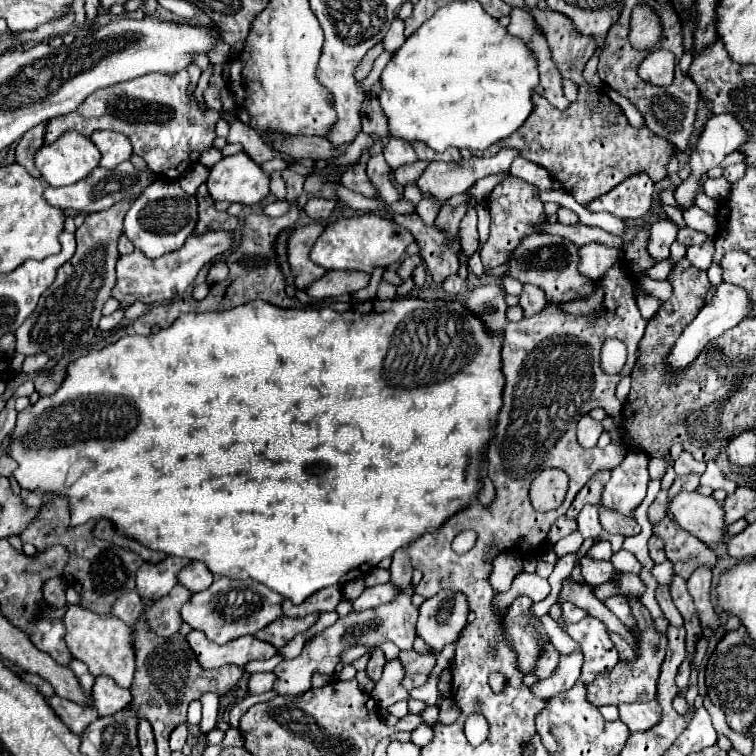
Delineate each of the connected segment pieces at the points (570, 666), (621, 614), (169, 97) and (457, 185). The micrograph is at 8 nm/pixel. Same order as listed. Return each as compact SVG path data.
M579 651L559 653L559 663L557 663L557 669L553 671L553 675L531 685L533 695L539 699L549 699L549 695L553 695L557 691L565 691L579 679L581 663L583 663L583 655Z
M611 595L609 599L605 599L605 605L621 619L623 625L633 627L633 617L629 617L629 603L623 595Z
M181 71L181 75L175 75L173 79L167 75L145 75L141 79L99 89L91 93L77 111L51 119L45 127L43 143L53 143L67 131L77 131L85 137L103 129L119 131L131 139L135 153L147 161L153 173L177 179L191 163L199 161L201 151L211 147L215 139L215 123L221 117L219 111L201 111L197 101L187 97L187 87L189 75L187 71Z
M501 149L493 157L471 157L459 163L429 163L425 173L417 179L417 187L423 195L431 195L439 205L457 193L465 193L477 179L505 173L511 161L517 157L513 149Z

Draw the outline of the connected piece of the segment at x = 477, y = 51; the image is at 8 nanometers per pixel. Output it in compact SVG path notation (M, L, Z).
M455 1L449 3L441 9L435 11L435 15L431 19L427 19L413 35L407 37L407 41L393 53L393 57L389 59L389 63L385 65L383 73L381 73L381 93L379 93L379 105L389 121L389 133L391 137L403 139L407 143L425 143L427 147L431 147L437 153L443 153L447 147L459 147L459 149L487 149L489 145L509 137L513 131L517 131L523 121L531 115L533 111L533 103L531 103L531 93L533 87L539 83L539 75L537 75L537 61L533 59L533 53L519 41L509 37L509 33L505 31L505 27L499 25L497 19L493 19L491 15L485 13L483 7L479 7L477 1Z

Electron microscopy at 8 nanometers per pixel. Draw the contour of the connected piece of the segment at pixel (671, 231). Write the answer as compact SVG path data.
M657 221L649 227L647 251L655 261L663 261L669 257L669 247L675 241L679 227L673 221Z

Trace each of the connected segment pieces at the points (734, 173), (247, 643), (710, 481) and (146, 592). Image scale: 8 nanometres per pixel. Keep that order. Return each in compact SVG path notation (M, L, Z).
M741 163L741 165L731 165L731 167L725 167L725 173L723 173L723 177L729 181L729 183L737 183L743 175L745 175L745 163Z
M191 631L185 639L203 669L217 669L223 665L237 665L243 669L249 661L271 659L277 653L275 647L257 641L253 635L243 635L241 639L233 639L233 643L225 645L209 643L201 631Z
M709 461L709 463L707 463L707 469L705 469L705 473L701 475L701 485L707 485L707 487L711 487L711 489L723 489L723 491L727 491L727 493L731 493L731 491L737 487L733 481L723 479L723 473L721 473L719 467L715 465L715 461Z
M167 557L159 565L143 563L137 571L137 593L143 599L159 599L177 585L177 571L189 561L183 557Z

